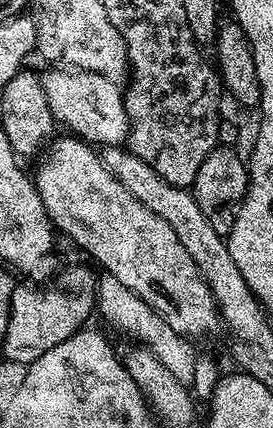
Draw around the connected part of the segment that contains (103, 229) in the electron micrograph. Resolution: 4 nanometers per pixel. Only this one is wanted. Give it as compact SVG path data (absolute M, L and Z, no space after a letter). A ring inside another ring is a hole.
M63 134L59 138L50 145L51 153L40 162L39 169L33 172L35 189L41 194L41 202L52 225L62 235L64 232L77 247L84 248L100 264L104 273L113 275L122 286L143 300L174 335L196 342L210 332L220 331L221 317L215 295L209 290L201 270L197 270L197 262L193 262L185 246L181 246L181 238L173 234L169 222L165 222L165 218L157 218L145 202L137 202L137 198L133 198L133 194L129 194L129 190L125 190L119 179L104 166L102 155L87 141L71 134Z

